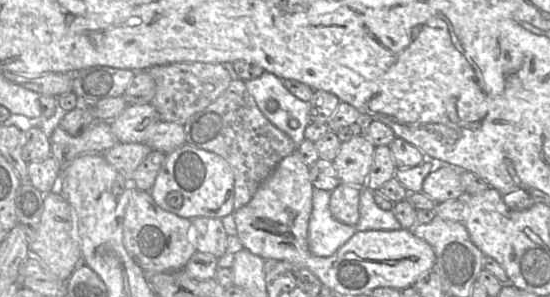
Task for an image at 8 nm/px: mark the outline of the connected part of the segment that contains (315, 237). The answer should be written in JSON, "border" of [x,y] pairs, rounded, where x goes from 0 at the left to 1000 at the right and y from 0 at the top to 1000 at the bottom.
{"border":[[[571,633],[567,714],[560,758],[562,845],[580,865],[600,865],[645,785],[642,758],[613,744],[600,710],[602,643]]]}

